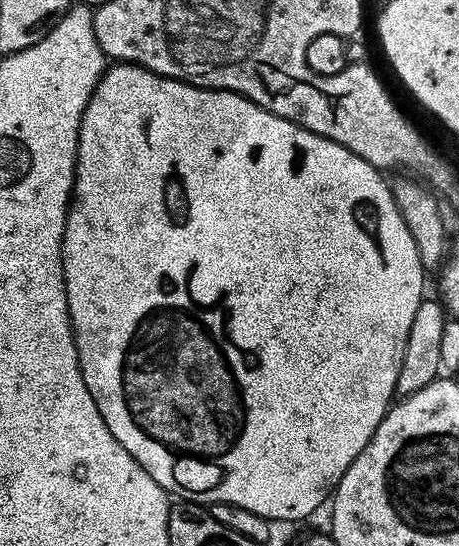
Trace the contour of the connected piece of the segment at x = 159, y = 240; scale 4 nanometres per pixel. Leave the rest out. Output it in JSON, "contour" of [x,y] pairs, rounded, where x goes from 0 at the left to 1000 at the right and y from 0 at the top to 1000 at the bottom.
{"contour":[[[257,115],[251,126],[233,125],[224,132],[205,176],[187,190],[187,203],[179,211],[179,233],[170,240],[170,300],[161,321],[161,350],[157,374],[144,392],[144,427],[135,432],[135,502],[144,505],[144,546],[153,564],[153,592],[161,606],[161,626],[170,637],[170,663],[174,679],[183,687],[183,701],[192,709],[192,723],[209,738],[209,753],[235,775],[235,789],[349,885],[364,905],[390,903],[390,912],[420,914],[431,921],[460,925],[512,925],[532,929],[532,936],[549,936],[558,943],[580,949],[590,958],[603,954],[649,954],[656,947],[675,947],[702,925],[702,916],[721,908],[739,877],[754,868],[756,855],[778,841],[784,826],[810,804],[824,786],[824,777],[841,766],[841,751],[854,740],[854,729],[867,712],[867,689],[880,658],[880,643],[889,628],[889,606],[898,606],[898,584],[906,579],[906,562],[924,548],[919,537],[919,485],[915,460],[893,429],[893,414],[867,374],[858,368],[858,355],[839,324],[815,304],[793,291],[784,291],[765,273],[702,251],[695,244],[680,244],[673,236],[641,227],[638,222],[606,214],[582,200],[569,200],[556,185],[545,185],[523,170],[503,170],[488,163],[442,163],[405,154],[403,148],[346,141],[322,126],[290,115]]]}

